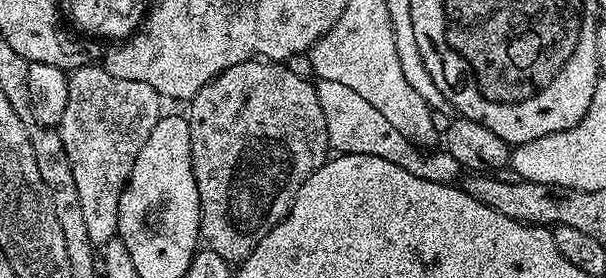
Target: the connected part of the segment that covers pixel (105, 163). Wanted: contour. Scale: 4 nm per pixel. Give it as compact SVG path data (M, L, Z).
M102 65L78 67L68 74L67 80L69 102L57 130L73 169L89 241L102 245L116 238L121 193L129 181L129 173L133 173L133 161L137 161L141 145L145 145L149 133L153 133L153 125L164 114L165 103L153 85L113 77Z

